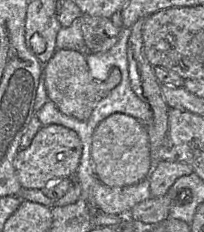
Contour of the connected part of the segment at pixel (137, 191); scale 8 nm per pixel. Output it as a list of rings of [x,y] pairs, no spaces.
[[[148,177],[123,187],[109,187],[96,181],[91,190],[91,204],[109,215],[126,216],[136,204],[151,197]]]

